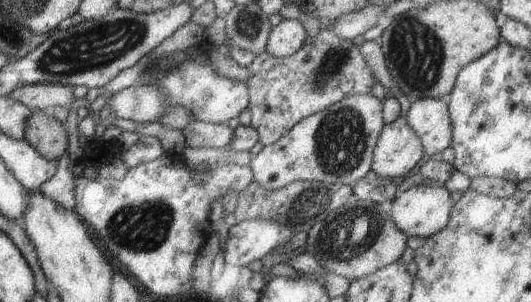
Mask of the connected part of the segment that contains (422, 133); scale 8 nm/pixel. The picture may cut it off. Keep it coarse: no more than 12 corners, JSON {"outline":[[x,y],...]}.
{"outline":[[440,98],[411,100],[404,119],[426,158],[451,144]]}

